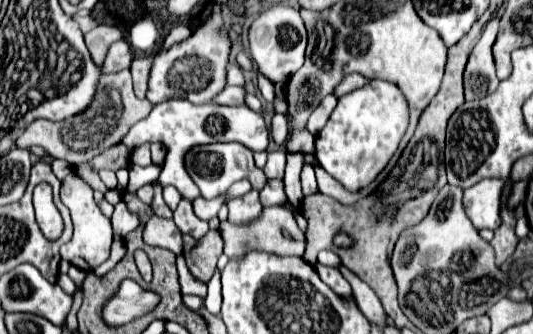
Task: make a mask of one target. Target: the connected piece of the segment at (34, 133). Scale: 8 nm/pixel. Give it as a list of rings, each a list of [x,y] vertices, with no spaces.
[[[119,71],[113,75],[103,75],[99,81],[99,89],[97,95],[91,103],[91,107],[81,113],[75,115],[67,121],[61,123],[53,123],[53,121],[33,121],[23,135],[17,139],[19,147],[43,147],[51,157],[55,159],[65,159],[71,167],[77,167],[81,163],[89,163],[95,159],[95,155],[103,153],[103,149],[109,149],[117,143],[123,141],[123,137],[127,135],[127,131],[137,123],[143,121],[153,109],[153,103],[149,103],[147,99],[141,101],[135,97],[133,93],[133,85],[131,85],[131,71]]]

